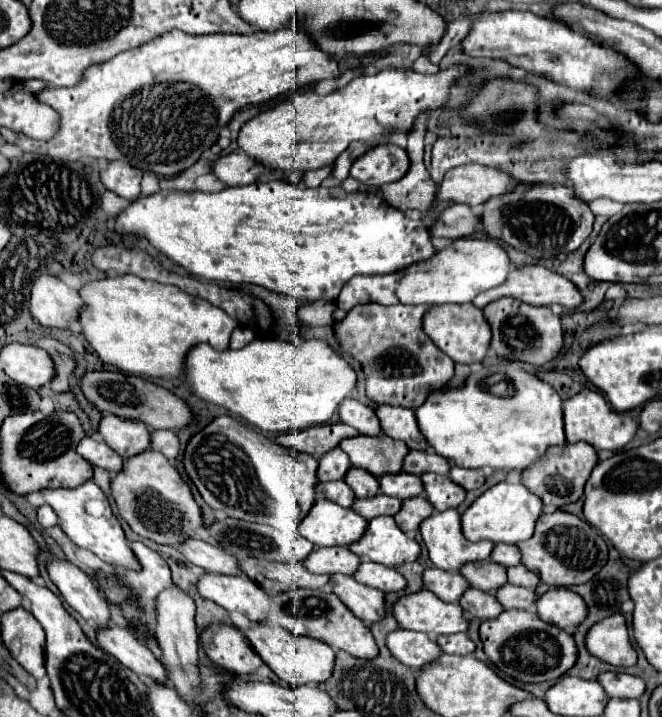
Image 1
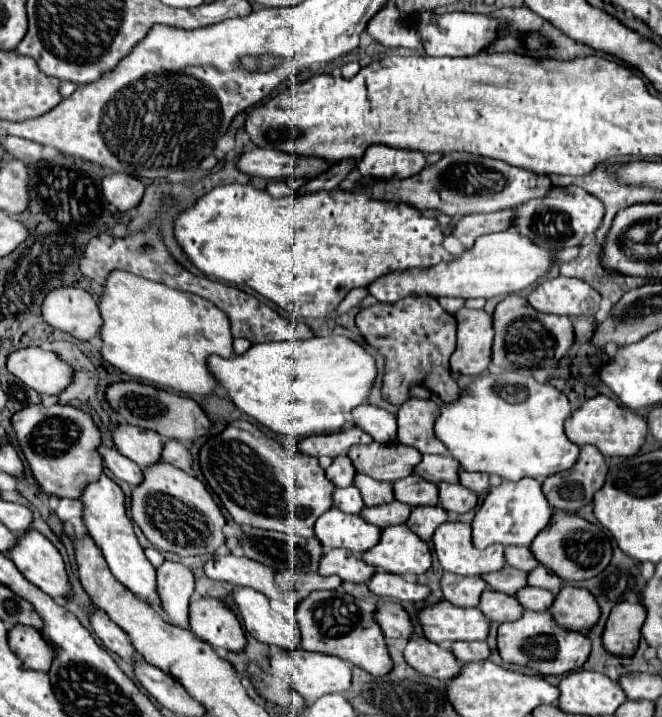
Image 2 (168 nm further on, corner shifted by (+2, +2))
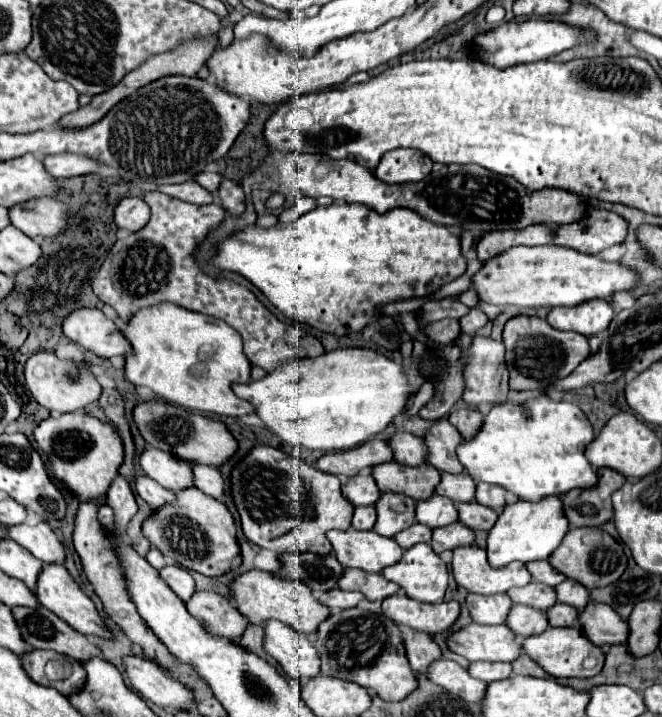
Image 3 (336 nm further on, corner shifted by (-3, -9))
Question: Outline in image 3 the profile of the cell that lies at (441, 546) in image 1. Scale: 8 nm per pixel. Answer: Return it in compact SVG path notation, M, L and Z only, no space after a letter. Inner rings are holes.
M460 546L454 550L452 574L458 586L474 594L506 594L514 586L526 586L532 582L526 564L510 562L508 566L494 570L486 560L486 550L480 546Z

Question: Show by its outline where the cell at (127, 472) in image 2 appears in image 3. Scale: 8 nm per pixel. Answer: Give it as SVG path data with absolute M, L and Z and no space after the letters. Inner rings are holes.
M138 476L136 478L136 492L150 504L152 510L156 510L158 506L166 506L166 504L174 502L174 492L158 486L148 476Z

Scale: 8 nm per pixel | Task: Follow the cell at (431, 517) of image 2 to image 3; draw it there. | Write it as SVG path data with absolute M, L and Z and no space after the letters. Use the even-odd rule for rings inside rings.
M462 522L436 528L430 542L436 554L442 554L444 550L454 550L464 544L474 544L474 530L466 528Z

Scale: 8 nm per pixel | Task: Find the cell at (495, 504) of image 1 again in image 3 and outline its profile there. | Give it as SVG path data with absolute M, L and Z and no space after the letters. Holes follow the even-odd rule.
M548 496L540 502L516 502L504 508L498 518L498 524L488 534L488 562L492 568L502 568L514 560L532 562L548 560L550 554L560 546L562 538L568 532L568 520L562 510L562 500L558 496Z

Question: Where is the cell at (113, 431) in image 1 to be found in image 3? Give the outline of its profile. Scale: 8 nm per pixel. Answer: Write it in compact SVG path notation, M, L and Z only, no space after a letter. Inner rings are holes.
M148 446L146 452L138 458L138 464L146 472L146 476L150 476L152 480L156 480L168 490L178 492L194 486L192 464L180 460L170 452L162 452L158 448Z

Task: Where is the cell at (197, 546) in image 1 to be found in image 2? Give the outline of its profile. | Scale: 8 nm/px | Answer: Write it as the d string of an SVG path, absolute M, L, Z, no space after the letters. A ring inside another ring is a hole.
M233 553L229 555L213 555L205 563L205 573L207 577L215 581L227 581L233 585L247 585L253 587L267 597L273 599L283 599L291 609L297 605L299 597L293 591L281 591L275 583L275 571L253 561L247 557L237 557Z

